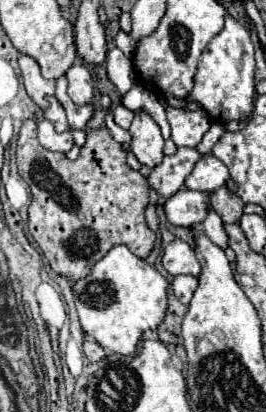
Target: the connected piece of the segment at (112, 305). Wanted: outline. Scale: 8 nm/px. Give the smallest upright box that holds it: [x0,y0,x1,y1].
[73,246,167,356]

